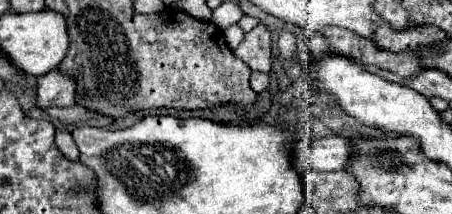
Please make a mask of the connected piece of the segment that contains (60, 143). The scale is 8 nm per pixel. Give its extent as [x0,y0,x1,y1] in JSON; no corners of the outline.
[54,130,78,160]

